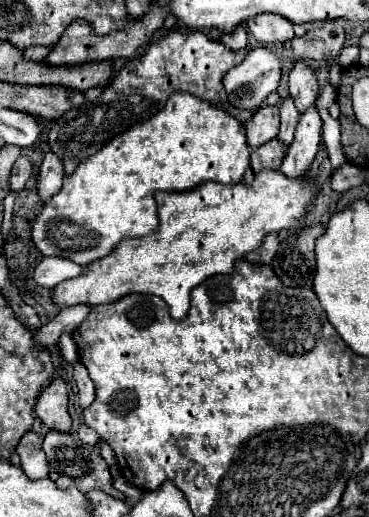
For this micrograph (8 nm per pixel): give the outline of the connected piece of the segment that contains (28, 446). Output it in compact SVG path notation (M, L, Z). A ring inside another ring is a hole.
M26 432L16 448L20 456L20 466L30 480L40 480L48 476L46 456L42 452L42 438L36 432Z

